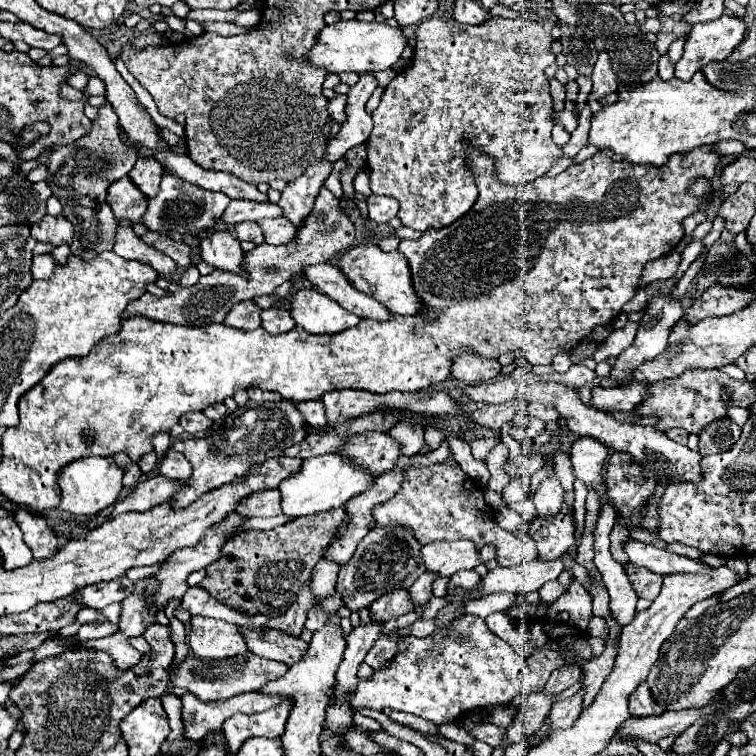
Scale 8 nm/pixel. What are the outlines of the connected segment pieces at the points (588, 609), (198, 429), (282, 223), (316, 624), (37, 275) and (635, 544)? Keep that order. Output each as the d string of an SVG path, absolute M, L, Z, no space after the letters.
M574 580L569 590L550 605L547 619L553 620L561 611L568 612L572 626L580 631L587 630L592 616L592 597L577 580Z
M184 413L180 417L180 425L184 427L184 431L192 435L200 435L212 427L212 421L204 413Z
M278 217L278 219L262 219L262 221L258 221L258 225L262 227L268 245L284 245L296 235L294 225L290 225L290 221L282 219L282 217Z
M312 607L308 610L305 627L312 632L316 632L321 630L327 621L328 618L321 611L316 611Z
M48 253L36 255L32 259L32 279L46 279L46 277L50 277L52 271L54 271L54 263Z
M626 539L624 551L628 559L636 565L642 565L658 575L670 575L670 573L708 573L710 567L702 565L700 561L692 561L688 557L680 557L674 553L668 553L666 549L658 549L654 545L646 545L642 541Z

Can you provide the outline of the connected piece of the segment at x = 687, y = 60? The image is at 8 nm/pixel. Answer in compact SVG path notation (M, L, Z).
M722 15L716 21L696 23L686 37L684 53L676 63L676 77L690 81L710 61L722 61L730 57L736 45L744 37L744 21Z

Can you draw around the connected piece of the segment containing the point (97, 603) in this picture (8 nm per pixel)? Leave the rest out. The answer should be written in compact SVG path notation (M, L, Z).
M116 577L110 581L100 581L94 585L86 585L74 593L74 601L80 607L90 607L102 611L110 603L124 601L132 591L132 581L128 577Z

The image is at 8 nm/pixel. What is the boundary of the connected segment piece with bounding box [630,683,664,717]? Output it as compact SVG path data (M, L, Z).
M646 683L638 687L638 693L630 699L630 715L632 717L648 717L648 715L662 715L664 709L650 697L650 691L646 689Z

